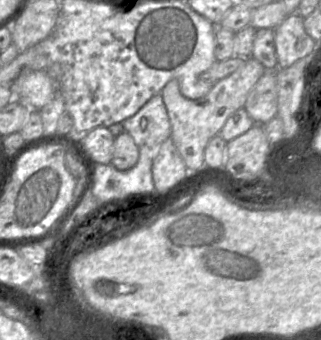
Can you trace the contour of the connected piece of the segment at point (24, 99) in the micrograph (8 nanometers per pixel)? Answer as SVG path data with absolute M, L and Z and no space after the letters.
M29 71L11 86L13 99L32 109L41 109L57 95L57 85L47 71Z

